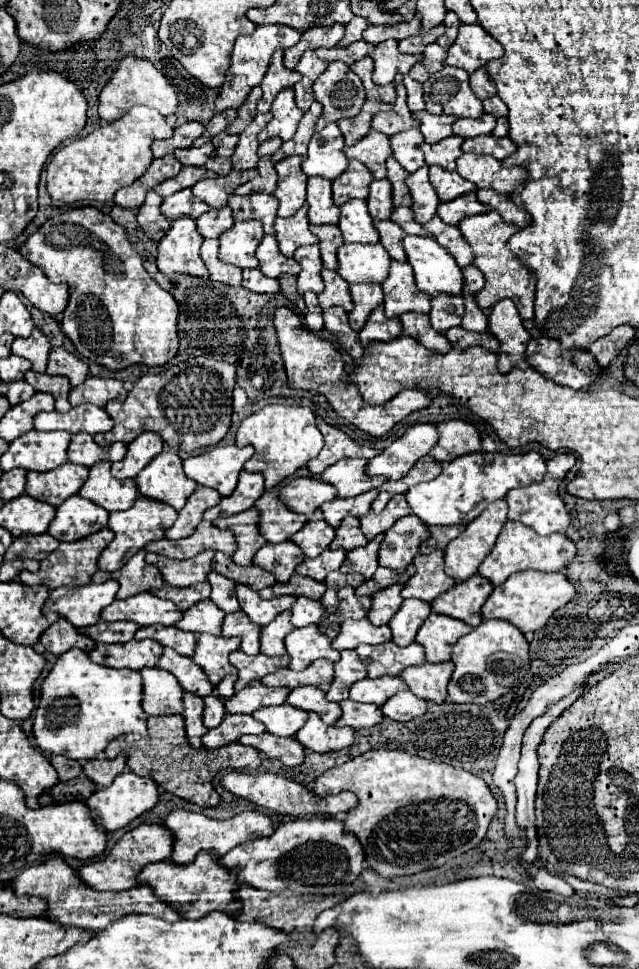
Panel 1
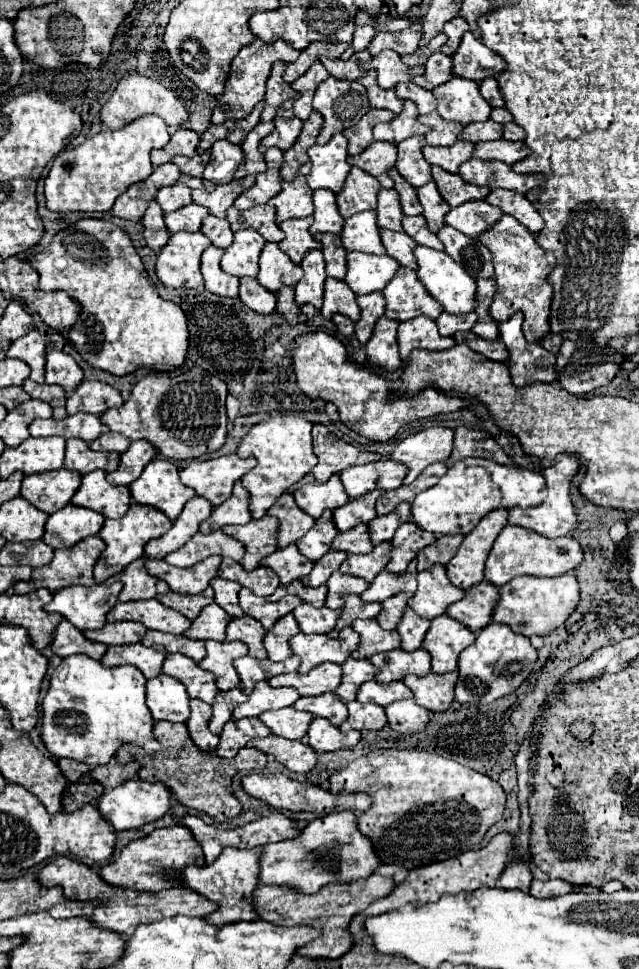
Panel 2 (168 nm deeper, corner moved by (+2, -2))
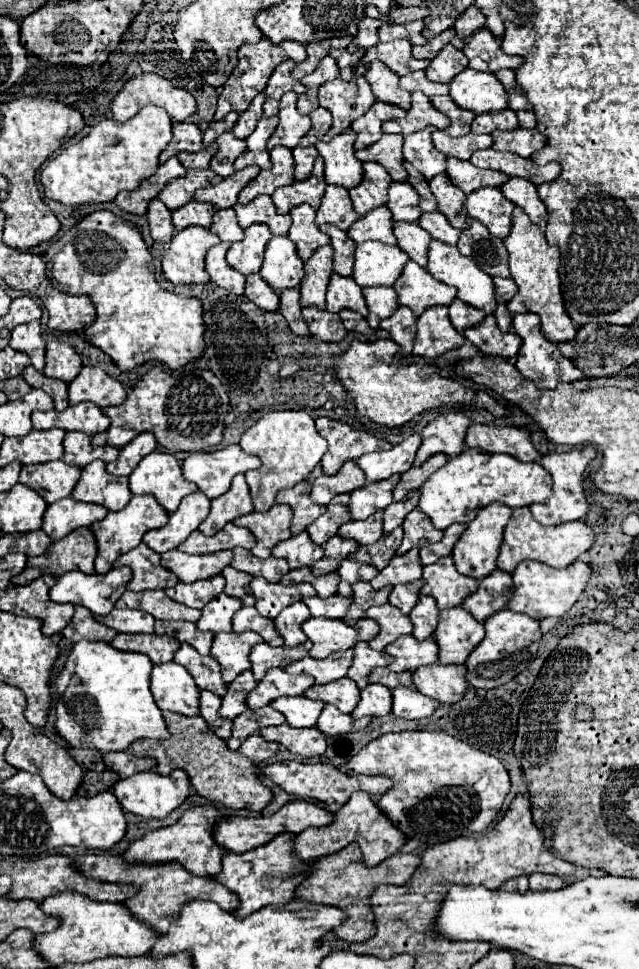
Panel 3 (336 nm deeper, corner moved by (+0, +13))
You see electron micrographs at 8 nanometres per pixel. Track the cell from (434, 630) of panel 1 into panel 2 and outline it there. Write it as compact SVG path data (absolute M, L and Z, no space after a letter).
M438 615L430 621L430 629L424 637L424 647L432 655L432 671L448 673L458 667L458 655L464 647L476 639L474 631L458 623L448 615Z

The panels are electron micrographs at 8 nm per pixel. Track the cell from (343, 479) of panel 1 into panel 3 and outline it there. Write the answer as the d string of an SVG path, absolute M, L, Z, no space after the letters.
M412 434L410 438L406 438L402 444L394 446L392 450L360 456L356 464L364 470L368 482L386 480L392 474L402 474L412 466L420 442L422 442L420 434Z

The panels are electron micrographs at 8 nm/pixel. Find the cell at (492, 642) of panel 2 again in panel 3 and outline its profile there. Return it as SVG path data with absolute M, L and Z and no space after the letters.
M508 608L490 616L484 622L484 628L486 628L484 640L478 644L478 648L474 648L474 652L466 660L466 668L468 668L466 678L468 684L474 688L498 688L510 682L514 676L518 676L532 662L532 658L538 652L542 632L536 620L532 620L526 614L512 612Z

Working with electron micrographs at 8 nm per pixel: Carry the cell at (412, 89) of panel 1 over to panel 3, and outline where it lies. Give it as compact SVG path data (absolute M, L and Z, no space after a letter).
M424 70L418 72L410 72L406 78L400 78L400 88L408 90L408 92L424 92L426 96L434 96L434 94L448 94L448 84L434 84L426 78Z

